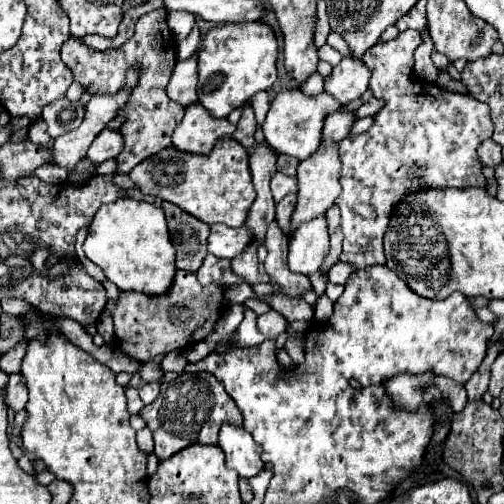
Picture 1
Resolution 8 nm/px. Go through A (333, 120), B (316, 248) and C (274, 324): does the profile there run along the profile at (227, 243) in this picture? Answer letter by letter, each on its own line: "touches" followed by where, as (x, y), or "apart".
A: apart
B: apart
C: apart

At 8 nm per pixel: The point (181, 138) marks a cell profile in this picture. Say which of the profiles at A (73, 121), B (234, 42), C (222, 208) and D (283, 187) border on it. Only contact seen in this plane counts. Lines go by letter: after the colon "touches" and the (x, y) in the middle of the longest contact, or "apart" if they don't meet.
A: apart
B: touches (209, 113)
C: touches (199, 154)
D: apart

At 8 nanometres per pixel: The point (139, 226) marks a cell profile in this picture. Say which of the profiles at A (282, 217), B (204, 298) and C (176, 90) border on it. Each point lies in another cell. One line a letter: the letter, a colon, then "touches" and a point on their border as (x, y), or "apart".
A: apart
B: touches (152, 295)
C: apart

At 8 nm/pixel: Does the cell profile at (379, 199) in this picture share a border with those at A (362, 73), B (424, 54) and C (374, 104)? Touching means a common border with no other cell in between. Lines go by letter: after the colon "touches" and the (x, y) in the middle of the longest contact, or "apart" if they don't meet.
A: touches (368, 70)
B: touches (415, 50)
C: touches (379, 99)

